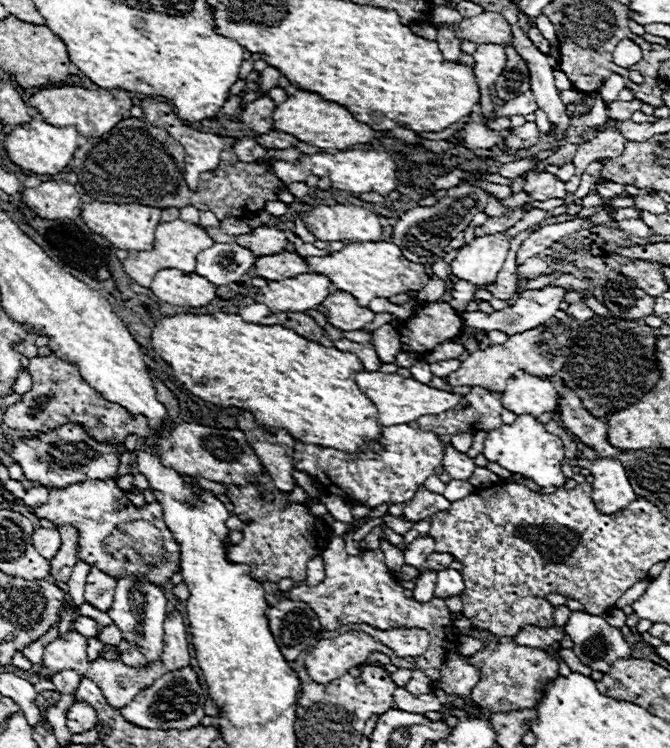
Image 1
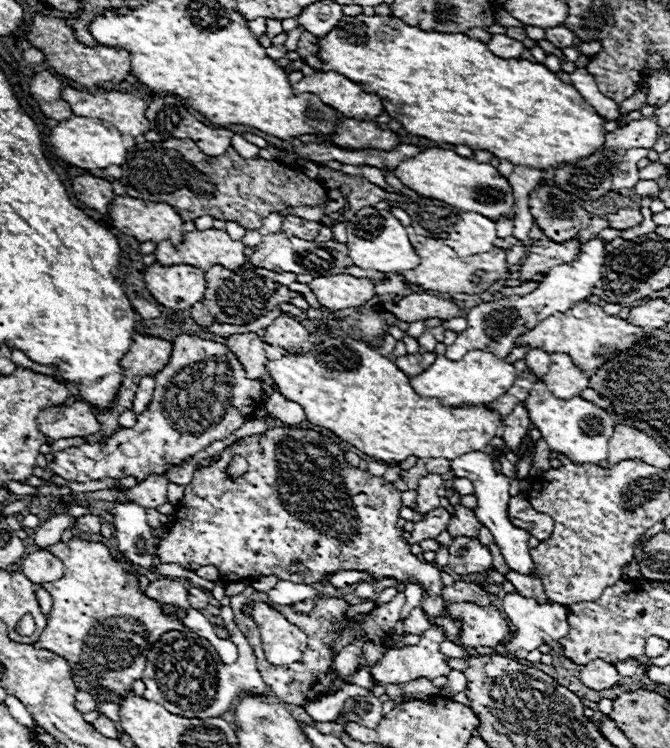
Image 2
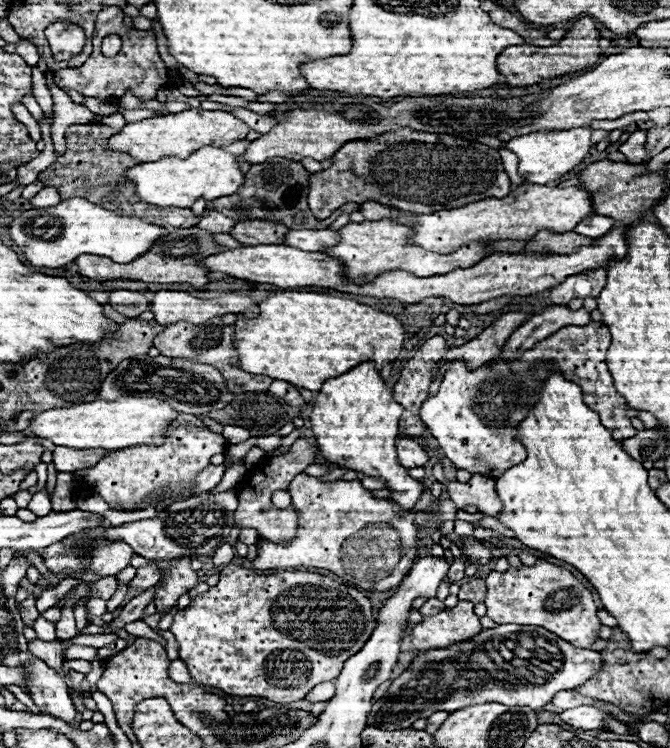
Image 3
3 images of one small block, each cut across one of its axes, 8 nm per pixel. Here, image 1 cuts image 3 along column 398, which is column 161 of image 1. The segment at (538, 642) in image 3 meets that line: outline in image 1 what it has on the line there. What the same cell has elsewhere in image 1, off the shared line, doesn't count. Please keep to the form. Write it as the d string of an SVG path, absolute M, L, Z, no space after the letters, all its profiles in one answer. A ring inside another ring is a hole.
M184 666L182 670L172 670L170 674L164 674L164 678L154 680L142 694L138 694L130 704L120 708L120 714L140 726L140 728L158 728L158 730L188 730L200 724L198 710L204 706L204 700L208 696L206 684L202 686L198 680L198 672L194 666Z

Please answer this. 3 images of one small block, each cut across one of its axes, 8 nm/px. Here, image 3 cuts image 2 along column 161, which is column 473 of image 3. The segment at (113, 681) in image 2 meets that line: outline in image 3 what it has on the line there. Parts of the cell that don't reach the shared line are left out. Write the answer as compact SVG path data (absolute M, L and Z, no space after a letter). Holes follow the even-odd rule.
M458 602L454 608L448 608L436 616L430 616L430 618L424 618L422 622L414 624L410 628L410 634L404 634L402 638L402 646L400 646L400 658L392 670L392 678L396 680L412 662L418 654L424 654L428 650L434 650L434 648L448 648L448 646L454 646L454 644L460 644L460 642L466 642L470 640L472 636L480 634L482 632L482 626L480 626L480 618L474 614L474 604L472 602Z

